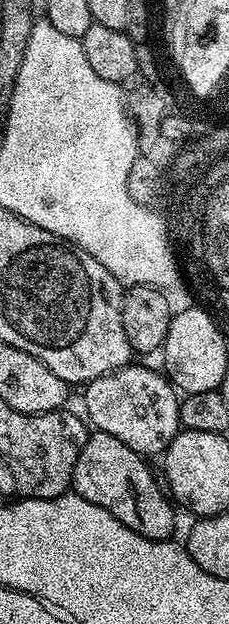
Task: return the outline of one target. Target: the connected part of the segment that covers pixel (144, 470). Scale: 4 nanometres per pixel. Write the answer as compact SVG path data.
M91 433L76 460L72 490L84 500L104 508L104 512L112 512L112 516L116 516L120 524L132 528L132 532L161 542L173 535L170 533L174 530L175 507L160 482L158 487L146 462L149 461L143 455L128 448L128 444L116 440L116 436Z

